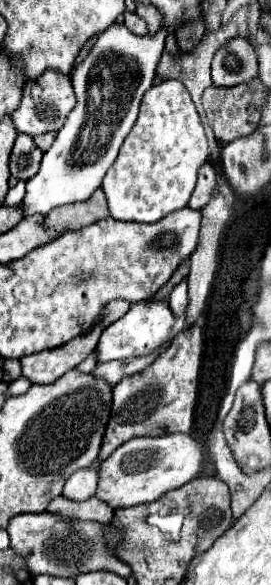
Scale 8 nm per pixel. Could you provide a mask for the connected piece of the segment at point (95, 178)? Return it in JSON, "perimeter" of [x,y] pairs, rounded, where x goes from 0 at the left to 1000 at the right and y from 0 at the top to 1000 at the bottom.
{"perimeter":[[[417,39],[417,43],[402,43],[402,50],[387,50],[358,60],[358,67],[351,67],[343,80],[328,84],[328,91],[314,94],[314,101],[299,108],[284,108],[255,128],[269,152],[277,152],[284,179],[240,203],[240,214],[218,221],[203,244],[181,251],[181,258],[166,258],[144,296],[100,309],[100,330],[92,330],[92,340],[77,344],[92,371],[129,368],[129,364],[173,368],[203,354],[321,344],[343,333],[343,326],[373,320],[373,309],[380,309],[395,289],[432,272],[432,262],[439,262],[461,234],[476,231],[483,217],[506,207],[513,176],[520,176],[535,156],[565,145],[572,118],[579,118],[594,91],[601,91],[609,60],[616,60],[609,50],[594,50],[565,63],[491,60],[454,39]]]}

